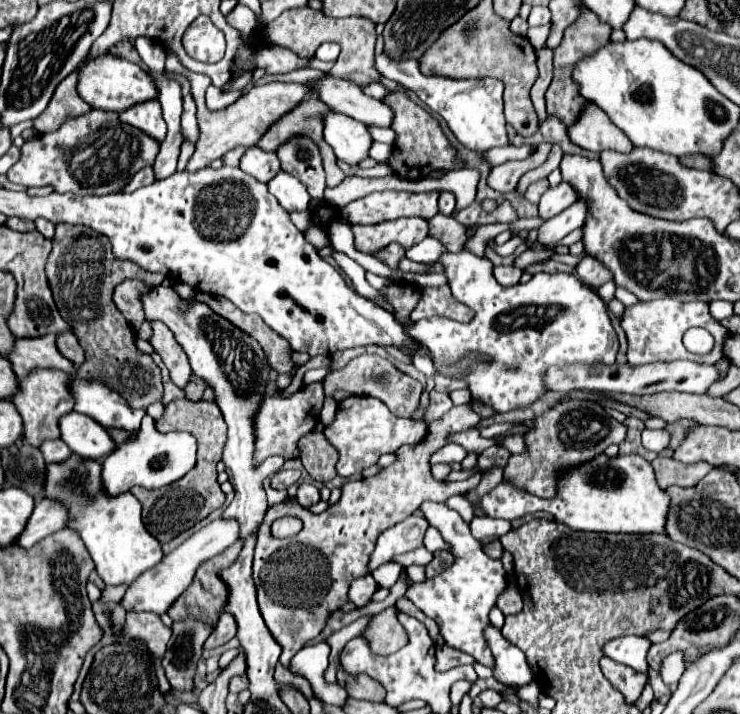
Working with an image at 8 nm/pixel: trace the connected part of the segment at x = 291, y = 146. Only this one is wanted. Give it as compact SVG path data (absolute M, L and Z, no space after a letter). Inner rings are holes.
M295 137L277 149L281 167L301 179L311 197L323 197L325 191L325 171L321 165L321 155L317 145L309 137Z

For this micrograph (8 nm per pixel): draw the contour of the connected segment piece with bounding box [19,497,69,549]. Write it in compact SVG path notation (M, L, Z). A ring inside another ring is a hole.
M41 497L25 527L25 533L19 537L19 545L27 549L33 547L47 535L67 527L67 519L69 519L69 511L65 509L65 505L61 505L61 501L49 501Z

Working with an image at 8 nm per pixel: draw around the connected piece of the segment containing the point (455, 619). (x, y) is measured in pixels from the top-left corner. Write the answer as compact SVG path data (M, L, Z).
M425 501L421 505L421 511L429 525L439 529L443 539L451 543L455 563L433 579L425 579L423 583L411 583L405 597L411 599L427 617L431 617L439 625L439 631L449 647L469 653L479 663L493 669L493 653L483 639L483 627L489 623L489 609L497 601L499 593L507 587L503 563L499 559L487 557L481 551L481 543L471 535L469 525L459 517L457 511L449 509L445 503Z

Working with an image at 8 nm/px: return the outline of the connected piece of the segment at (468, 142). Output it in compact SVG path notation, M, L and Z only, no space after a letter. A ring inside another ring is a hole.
M381 53L375 57L377 69L383 77L399 81L407 89L413 89L417 97L431 107L435 113L439 113L447 127L453 131L457 141L465 149L489 149L489 147L507 147L511 145L505 129L505 117L503 117L503 85L497 79L441 79L433 75L423 75L419 71L417 59L405 59L397 61L389 57L387 53Z

